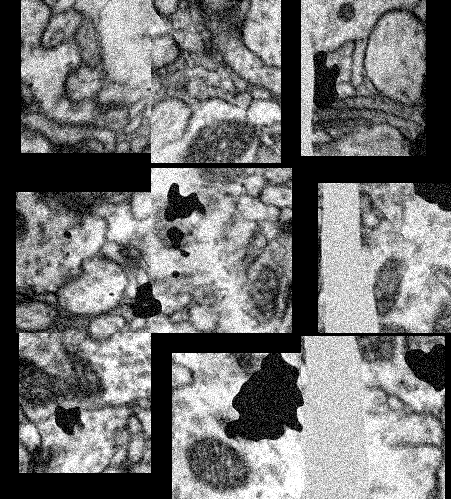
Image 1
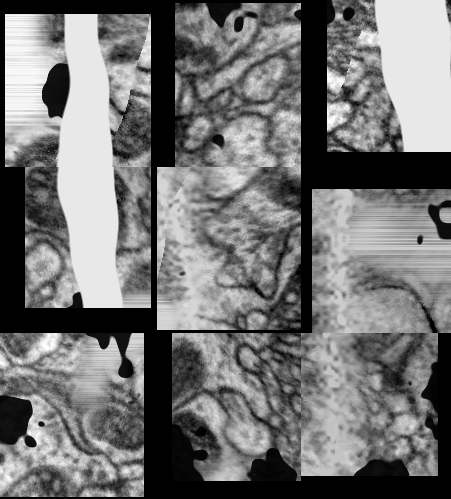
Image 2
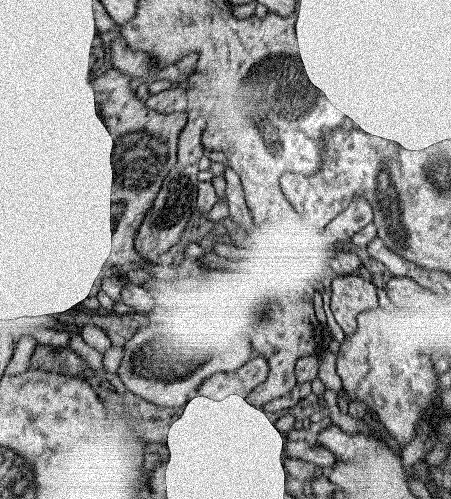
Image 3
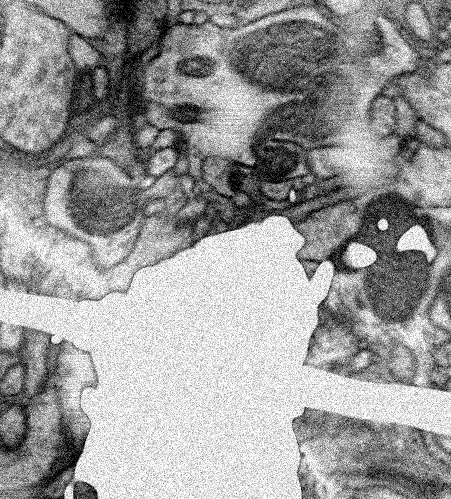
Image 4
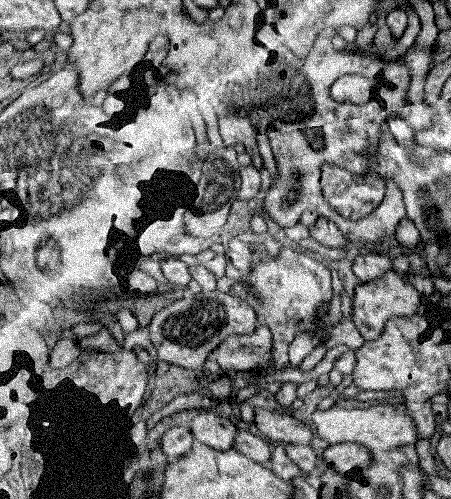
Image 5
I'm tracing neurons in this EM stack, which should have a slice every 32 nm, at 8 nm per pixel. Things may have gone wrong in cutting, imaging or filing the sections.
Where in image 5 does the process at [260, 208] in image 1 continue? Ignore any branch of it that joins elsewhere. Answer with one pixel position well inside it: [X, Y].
[205, 278]

